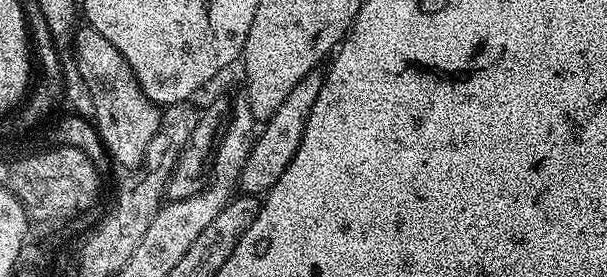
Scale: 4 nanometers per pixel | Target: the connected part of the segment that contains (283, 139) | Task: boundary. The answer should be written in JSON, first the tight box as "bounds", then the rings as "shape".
{"bounds":[238,72,324,195],"shape":[[[319,72],[305,76],[305,80],[301,80],[301,84],[297,84],[297,88],[289,92],[289,96],[285,96],[281,108],[277,108],[277,112],[273,112],[273,116],[266,119],[264,126],[267,127],[264,130],[262,127],[258,131],[255,143],[251,146],[245,162],[245,168],[241,170],[238,189],[244,195],[266,195],[267,191],[273,188],[273,184],[281,180],[281,172],[289,168],[293,156],[299,150],[309,120],[309,112],[313,112],[313,104],[317,104],[317,96],[323,87],[323,79],[324,75]]]}

